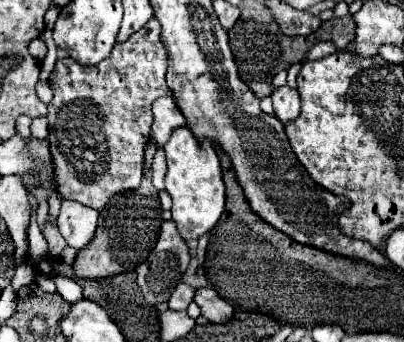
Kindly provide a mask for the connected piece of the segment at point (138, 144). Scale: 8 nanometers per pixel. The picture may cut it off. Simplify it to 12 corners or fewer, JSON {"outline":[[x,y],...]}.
{"outline":[[160,22],[108,58],[58,60],[58,194],[136,190],[166,86]]}

